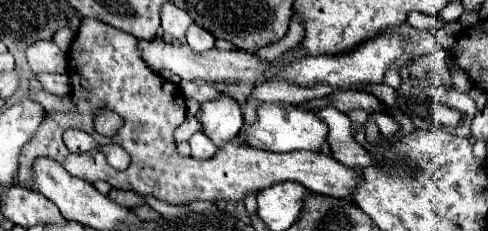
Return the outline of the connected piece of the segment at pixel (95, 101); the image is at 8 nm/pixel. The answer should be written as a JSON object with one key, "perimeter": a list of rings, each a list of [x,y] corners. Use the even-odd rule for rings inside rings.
{"perimeter":[[[82,18],[78,36],[74,38],[68,52],[68,72],[78,112],[76,116],[48,112],[48,120],[44,120],[40,136],[36,136],[36,140],[24,148],[24,156],[20,156],[18,184],[24,188],[34,186],[32,166],[36,158],[52,158],[62,164],[70,176],[84,178],[90,184],[100,178],[110,182],[110,186],[116,190],[134,190],[142,196],[154,196],[166,204],[186,204],[194,200],[244,200],[250,192],[260,192],[272,184],[288,180],[298,182],[312,192],[350,198],[362,184],[362,176],[354,168],[344,166],[322,152],[296,150],[276,154],[268,150],[256,150],[240,140],[234,140],[228,148],[218,150],[212,160],[180,156],[176,152],[172,132],[186,118],[186,102],[182,90],[146,66],[136,36],[116,30],[96,18]],[[98,110],[116,112],[124,120],[124,126],[110,138],[98,134],[94,130],[94,118]],[[70,128],[84,130],[100,146],[120,144],[132,156],[130,166],[124,172],[114,170],[106,162],[106,156],[98,156],[98,148],[76,156],[62,140],[62,134]]]}

